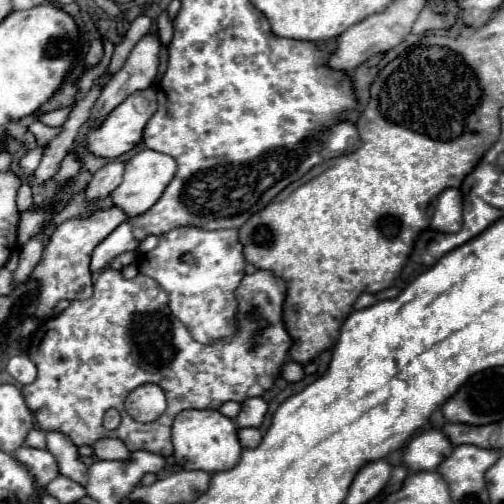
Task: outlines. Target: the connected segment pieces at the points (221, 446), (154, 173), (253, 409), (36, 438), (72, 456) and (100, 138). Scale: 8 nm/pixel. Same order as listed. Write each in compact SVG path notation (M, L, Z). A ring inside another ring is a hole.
M185 409L173 421L173 457L185 469L201 469L207 473L229 471L239 461L243 447L237 439L237 427L217 409Z
M141 149L139 153L135 153L125 163L123 181L111 193L111 203L115 207L119 207L127 217L143 215L145 211L149 211L159 201L159 195L163 195L167 183L171 183L171 179L175 177L175 171L177 171L177 163L175 163L175 159L171 155L163 155L163 153L151 151L151 149Z
M251 397L241 405L241 413L237 415L239 427L259 427L267 413L267 401L263 397Z
M31 429L27 439L25 439L27 447L37 447L37 449L45 449L45 433L41 429Z
M57 431L47 433L47 451L57 459L61 475L85 485L87 467L79 457L77 445L71 443L71 439L67 439L67 435L57 433Z
M147 87L143 91L135 91L135 95L129 95L121 105L117 105L107 119L103 121L103 125L97 129L91 129L87 143L89 143L89 151L93 155L99 157L119 157L127 151L131 151L137 143L143 141L143 131L151 119L151 115L157 111L157 99L155 99L155 89Z

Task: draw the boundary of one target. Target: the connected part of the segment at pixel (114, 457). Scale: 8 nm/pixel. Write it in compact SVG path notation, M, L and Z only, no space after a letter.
M101 439L93 445L97 459L107 459L107 461L123 461L129 459L129 451L121 439Z

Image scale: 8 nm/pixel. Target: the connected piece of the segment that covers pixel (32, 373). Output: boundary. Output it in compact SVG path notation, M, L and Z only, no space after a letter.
M15 355L7 363L7 373L21 385L29 385L37 379L37 367L27 355Z

